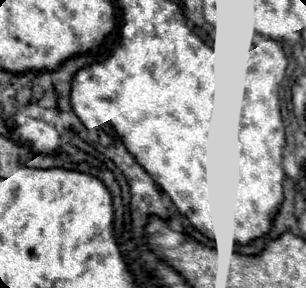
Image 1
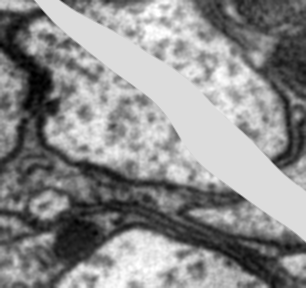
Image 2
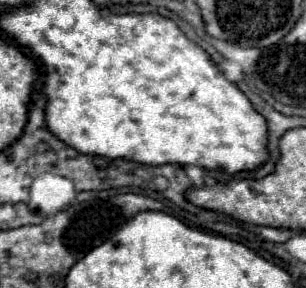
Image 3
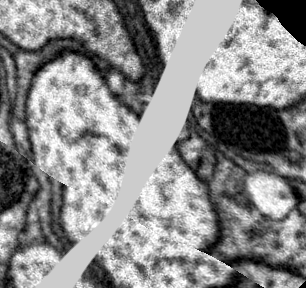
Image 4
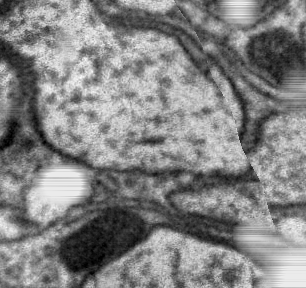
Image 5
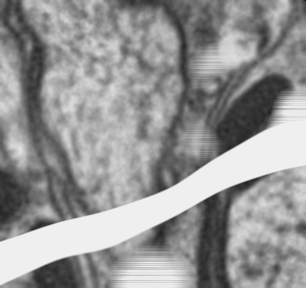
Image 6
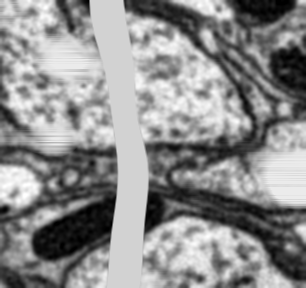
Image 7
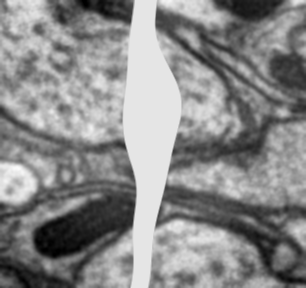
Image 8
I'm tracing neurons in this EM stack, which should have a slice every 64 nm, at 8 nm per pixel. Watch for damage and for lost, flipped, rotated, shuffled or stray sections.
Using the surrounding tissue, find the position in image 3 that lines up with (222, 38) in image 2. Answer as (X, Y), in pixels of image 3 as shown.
(203, 58)

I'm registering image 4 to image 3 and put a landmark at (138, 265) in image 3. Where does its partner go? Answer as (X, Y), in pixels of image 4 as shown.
(246, 69)

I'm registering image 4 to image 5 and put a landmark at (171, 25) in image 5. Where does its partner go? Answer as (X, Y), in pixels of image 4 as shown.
(56, 231)

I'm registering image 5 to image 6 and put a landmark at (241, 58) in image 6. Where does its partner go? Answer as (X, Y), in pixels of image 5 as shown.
(50, 209)

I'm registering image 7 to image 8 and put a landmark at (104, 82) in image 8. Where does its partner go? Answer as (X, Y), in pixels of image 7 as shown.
(144, 82)

